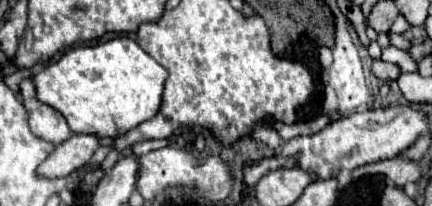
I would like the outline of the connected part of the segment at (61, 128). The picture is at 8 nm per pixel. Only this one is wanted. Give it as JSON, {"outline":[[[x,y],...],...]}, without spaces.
{"outline":[[[31,78],[21,82],[21,96],[23,96],[25,110],[29,114],[31,132],[35,136],[39,136],[47,142],[53,142],[53,144],[61,144],[71,136],[71,130],[69,130],[65,118],[61,116],[61,112],[57,112],[55,108],[37,100],[35,84]]]}

